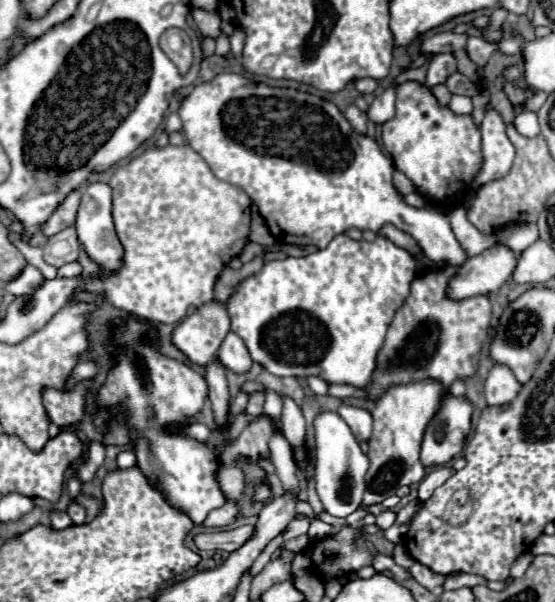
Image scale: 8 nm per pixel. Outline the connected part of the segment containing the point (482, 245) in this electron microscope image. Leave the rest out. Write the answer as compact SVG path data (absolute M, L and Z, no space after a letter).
M462 206L452 208L450 210L450 224L452 224L452 232L456 236L456 240L460 242L462 250L466 252L468 258L480 254L482 250L486 250L488 246L494 246L498 240L494 238L494 234L484 236L480 234L468 220L466 220L466 210Z

